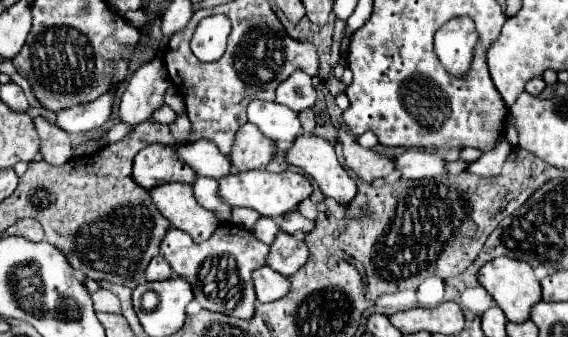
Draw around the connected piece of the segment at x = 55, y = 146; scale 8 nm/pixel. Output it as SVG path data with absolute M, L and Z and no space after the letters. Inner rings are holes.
M34 116L34 126L40 136L40 154L44 156L44 162L52 166L66 164L72 158L72 142L68 132L60 130L44 116Z

